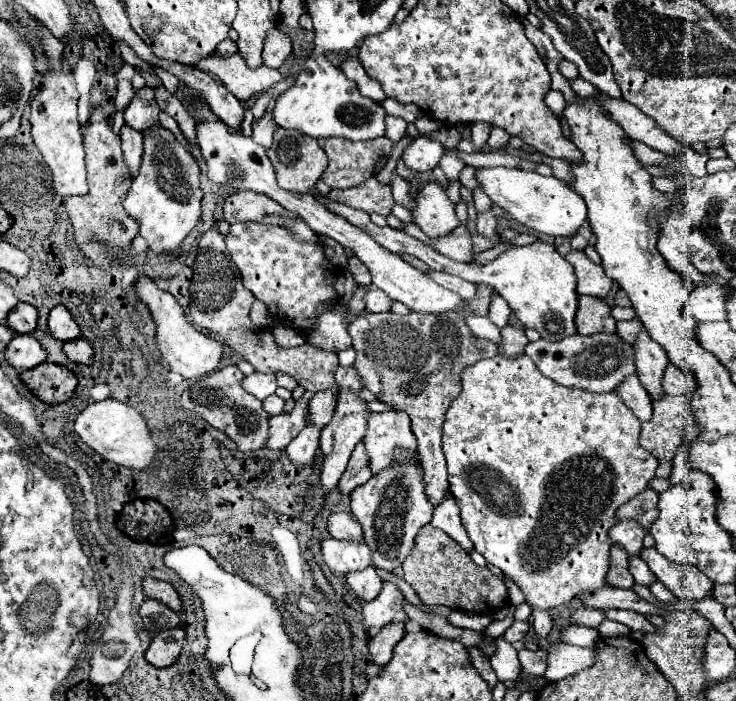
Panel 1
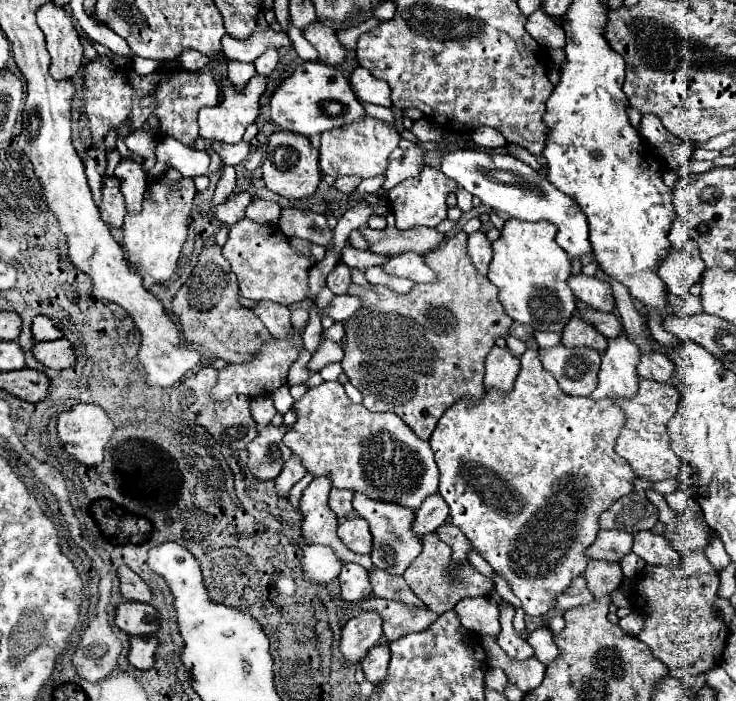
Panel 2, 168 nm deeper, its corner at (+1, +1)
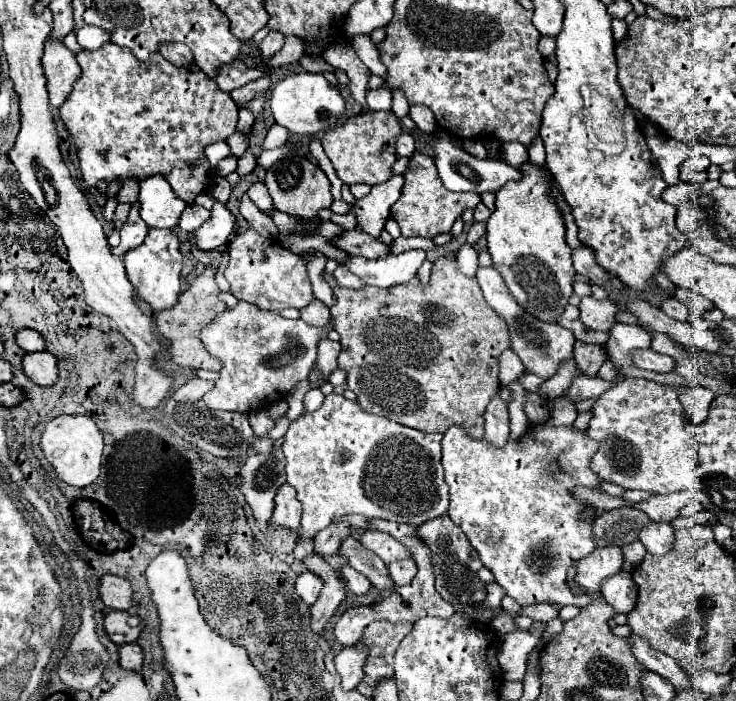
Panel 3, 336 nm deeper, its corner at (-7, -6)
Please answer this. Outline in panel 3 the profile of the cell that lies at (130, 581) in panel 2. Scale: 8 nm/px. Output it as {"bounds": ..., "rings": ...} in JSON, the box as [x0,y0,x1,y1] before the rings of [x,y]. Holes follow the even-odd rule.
{"bounds":[99,575,131,611],"rings":[[[103,575],[99,579],[99,599],[103,605],[115,609],[115,611],[127,611],[131,609],[131,583],[117,577],[117,575]]]}

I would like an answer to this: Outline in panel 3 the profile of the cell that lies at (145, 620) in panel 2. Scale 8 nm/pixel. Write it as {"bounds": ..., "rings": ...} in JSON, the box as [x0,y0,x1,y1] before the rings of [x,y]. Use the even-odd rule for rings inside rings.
{"bounds":[103,611,143,645],"rings":[[[109,611],[103,617],[103,627],[115,645],[133,643],[143,629],[141,625],[135,625],[135,627],[127,625],[127,611]]]}

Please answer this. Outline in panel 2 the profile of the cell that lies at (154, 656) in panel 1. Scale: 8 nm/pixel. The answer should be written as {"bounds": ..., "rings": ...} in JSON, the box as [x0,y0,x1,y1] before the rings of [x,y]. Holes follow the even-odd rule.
{"bounds":[129,636,159,670],"rings":[[[135,636],[135,638],[131,638],[129,662],[139,670],[153,668],[157,646],[159,646],[159,640],[155,636]]]}

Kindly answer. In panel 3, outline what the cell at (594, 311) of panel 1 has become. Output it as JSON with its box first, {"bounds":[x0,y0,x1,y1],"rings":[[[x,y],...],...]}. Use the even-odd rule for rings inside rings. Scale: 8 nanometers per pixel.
{"bounds":[573,341,607,377],"rings":[[[575,341],[573,355],[575,355],[575,363],[577,363],[579,371],[583,375],[589,375],[589,377],[595,377],[599,367],[607,359],[599,345],[589,345],[589,343],[583,343],[583,341]]]}

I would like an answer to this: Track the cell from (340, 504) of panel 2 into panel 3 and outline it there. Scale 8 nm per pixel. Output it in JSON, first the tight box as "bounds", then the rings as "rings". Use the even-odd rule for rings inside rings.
{"bounds":[313,523,349,557],"rings":[[[331,523],[329,527],[321,529],[315,535],[315,539],[313,539],[313,543],[315,543],[313,553],[321,555],[321,557],[335,555],[339,551],[339,545],[341,545],[345,535],[349,535],[349,527],[345,523]]]}

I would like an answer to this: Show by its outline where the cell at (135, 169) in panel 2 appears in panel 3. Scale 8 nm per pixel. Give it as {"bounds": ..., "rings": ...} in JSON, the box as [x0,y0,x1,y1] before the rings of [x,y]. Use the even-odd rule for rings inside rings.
{"bounds":[113,203,147,257],"rings":[[[133,203],[133,207],[131,207],[131,213],[129,213],[129,221],[127,221],[127,225],[119,231],[119,235],[121,235],[121,243],[117,245],[117,247],[113,247],[113,251],[119,255],[119,257],[123,257],[125,253],[127,253],[127,249],[135,249],[143,239],[145,239],[145,235],[147,235],[147,225],[145,225],[145,221],[139,217],[139,205],[137,203]]]}

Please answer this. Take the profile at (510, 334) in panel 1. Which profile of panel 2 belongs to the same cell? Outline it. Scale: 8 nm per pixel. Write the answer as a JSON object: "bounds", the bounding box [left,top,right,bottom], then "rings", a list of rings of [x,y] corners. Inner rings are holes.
{"bounds":[485,346,519,392],"rings":[[[493,346],[485,362],[485,386],[509,392],[519,374],[519,366],[519,358],[513,356],[507,346]]]}

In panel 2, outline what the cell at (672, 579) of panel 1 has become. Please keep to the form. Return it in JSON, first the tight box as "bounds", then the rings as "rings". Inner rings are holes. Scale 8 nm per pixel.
{"bounds":[633,532,681,566],"rings":[[[637,532],[633,552],[641,556],[649,566],[677,566],[681,562],[679,554],[667,544],[659,534]]]}

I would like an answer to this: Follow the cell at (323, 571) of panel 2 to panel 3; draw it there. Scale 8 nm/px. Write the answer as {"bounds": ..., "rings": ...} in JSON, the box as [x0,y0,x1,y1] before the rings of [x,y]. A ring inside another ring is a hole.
{"bounds":[295,571,321,605],"rings":[[[305,571],[305,573],[301,573],[299,577],[297,577],[297,581],[295,581],[295,591],[297,591],[297,595],[303,599],[303,603],[305,605],[313,605],[315,601],[317,601],[317,595],[319,595],[319,591],[321,591],[321,579],[319,577],[315,577],[313,573],[309,573],[309,571]]]}

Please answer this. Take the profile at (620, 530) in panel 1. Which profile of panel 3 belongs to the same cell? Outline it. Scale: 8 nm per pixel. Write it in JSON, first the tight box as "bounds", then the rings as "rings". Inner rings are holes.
{"bounds":[575,545,623,593],"rings":[[[617,545],[595,549],[587,557],[583,557],[583,561],[577,561],[575,581],[587,593],[595,593],[601,589],[601,581],[605,577],[611,577],[617,571],[621,571],[621,563],[623,563],[623,555]]]}

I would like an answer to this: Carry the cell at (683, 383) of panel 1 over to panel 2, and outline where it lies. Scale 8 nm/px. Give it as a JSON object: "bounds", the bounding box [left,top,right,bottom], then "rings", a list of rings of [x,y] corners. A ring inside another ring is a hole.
{"bounds":[637,352,675,382],"rings":[[[659,352],[653,354],[641,354],[641,362],[637,366],[639,376],[655,382],[669,382],[675,374],[675,364]]]}

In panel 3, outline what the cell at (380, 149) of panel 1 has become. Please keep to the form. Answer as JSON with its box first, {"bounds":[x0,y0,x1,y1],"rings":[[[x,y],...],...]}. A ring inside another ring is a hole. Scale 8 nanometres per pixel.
{"bounds":[321,111,401,185],"rings":[[[367,111],[347,117],[343,125],[329,129],[321,141],[337,177],[343,183],[377,185],[391,177],[391,165],[395,163],[395,139],[401,131],[399,119],[391,111]]]}

